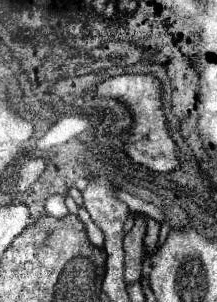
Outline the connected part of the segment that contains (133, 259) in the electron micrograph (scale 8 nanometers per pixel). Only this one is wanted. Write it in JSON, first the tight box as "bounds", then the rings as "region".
{"bounds":[123,216,147,282],"region":[[[143,216],[135,218],[135,226],[123,240],[125,248],[125,282],[139,282],[141,262],[143,262],[143,236],[147,230],[147,220]]]}

